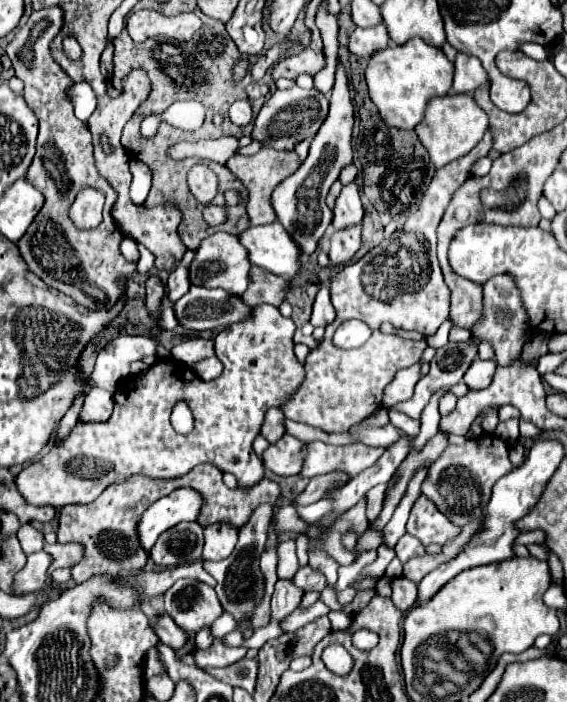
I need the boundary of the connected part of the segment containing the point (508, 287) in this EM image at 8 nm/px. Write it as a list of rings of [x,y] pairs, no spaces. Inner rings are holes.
[[[507,274],[493,276],[485,286],[483,286],[483,316],[477,326],[473,326],[471,334],[493,346],[495,350],[495,362],[499,366],[507,366],[513,358],[519,356],[523,348],[523,340],[527,338],[527,318],[523,304],[519,300],[519,290],[513,284],[513,278]]]

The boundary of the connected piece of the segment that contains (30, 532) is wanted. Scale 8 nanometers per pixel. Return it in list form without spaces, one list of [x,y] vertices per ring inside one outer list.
[[[31,524],[23,526],[23,530],[19,530],[17,538],[19,538],[19,544],[21,544],[21,548],[23,548],[25,554],[33,554],[33,552],[41,550],[43,544],[45,544],[43,534],[39,530],[35,530]]]

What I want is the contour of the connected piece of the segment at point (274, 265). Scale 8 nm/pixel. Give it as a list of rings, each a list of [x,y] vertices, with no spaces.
[[[279,224],[253,226],[243,230],[239,236],[241,244],[249,252],[249,262],[265,268],[273,274],[295,276],[299,270],[299,248]]]

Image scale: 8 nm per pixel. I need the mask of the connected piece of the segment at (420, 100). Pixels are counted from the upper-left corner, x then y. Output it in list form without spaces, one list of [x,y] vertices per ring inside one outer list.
[[[413,38],[405,44],[395,44],[373,52],[373,56],[367,60],[365,80],[369,88],[369,98],[377,106],[385,124],[413,130],[423,118],[423,108],[427,100],[433,96],[449,94],[453,80],[453,62],[445,58],[441,48],[433,48],[423,40]]]

